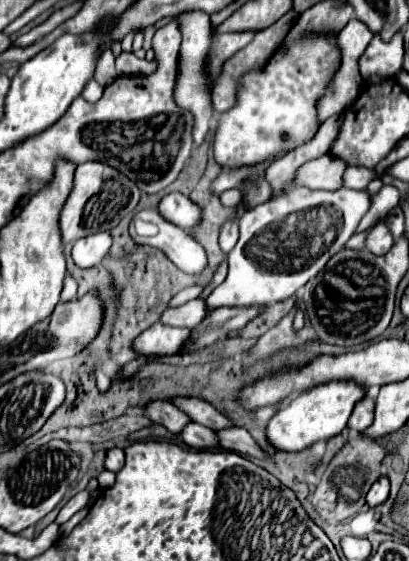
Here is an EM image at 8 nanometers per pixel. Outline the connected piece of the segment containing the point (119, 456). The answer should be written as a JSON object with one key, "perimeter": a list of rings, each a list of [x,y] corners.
{"perimeter":[[[118,447],[110,449],[108,455],[106,455],[106,461],[104,461],[104,467],[106,467],[108,471],[114,471],[114,473],[120,471],[120,469],[124,467],[124,451],[118,449]]]}

